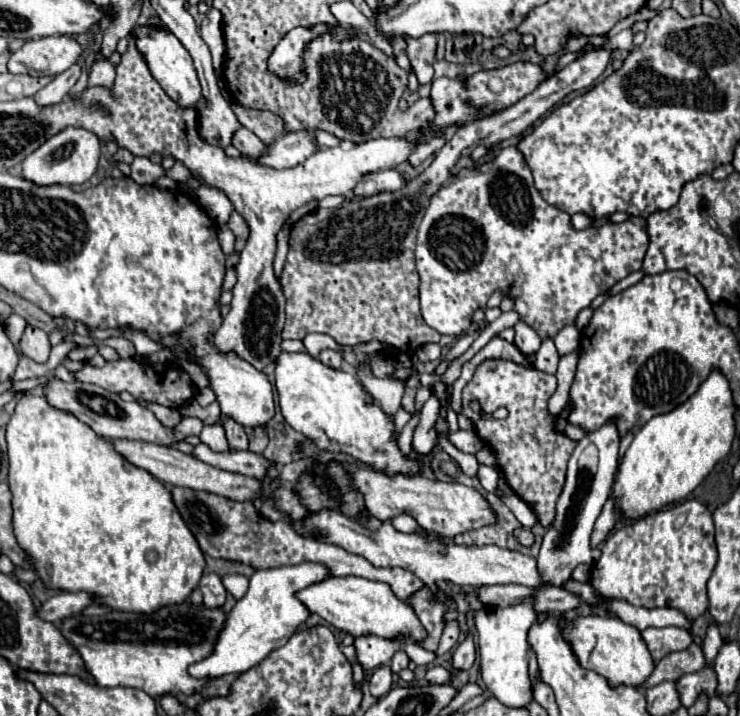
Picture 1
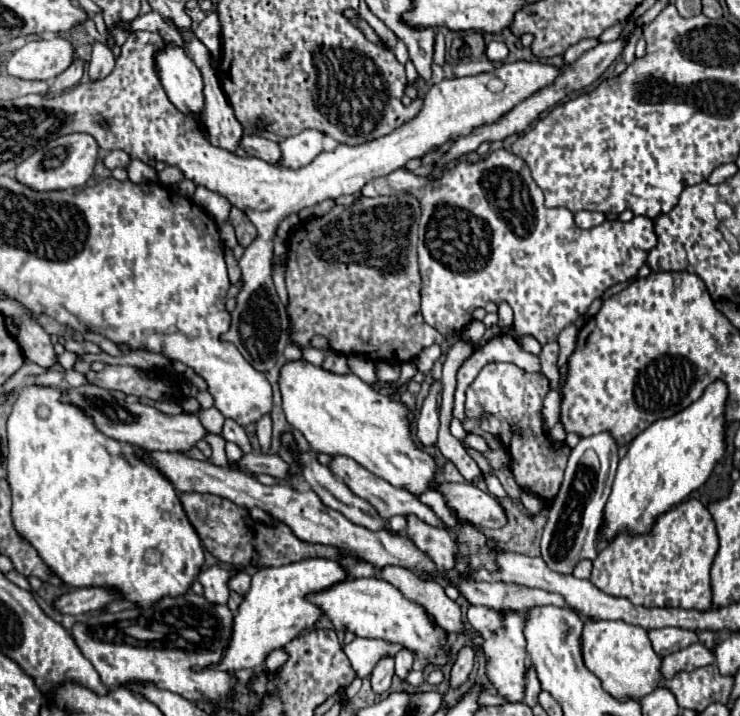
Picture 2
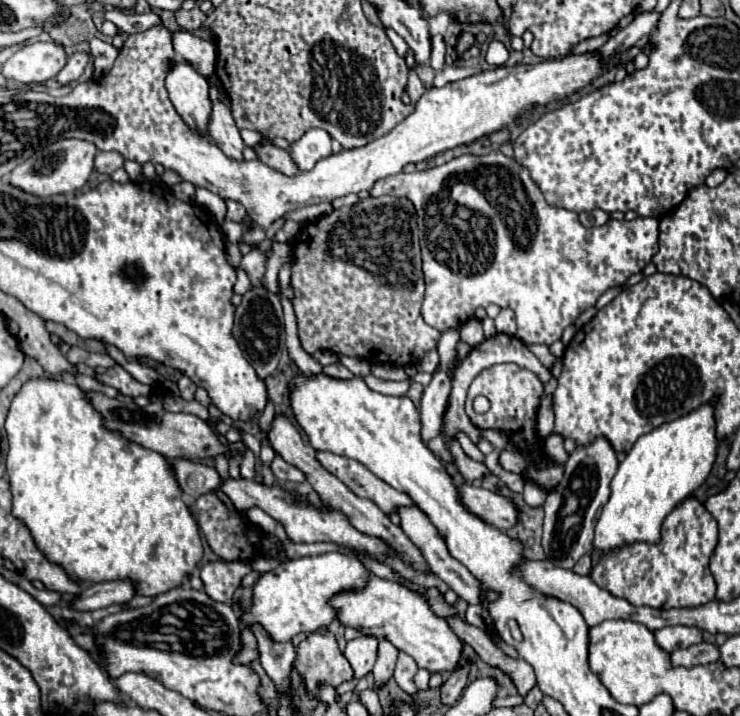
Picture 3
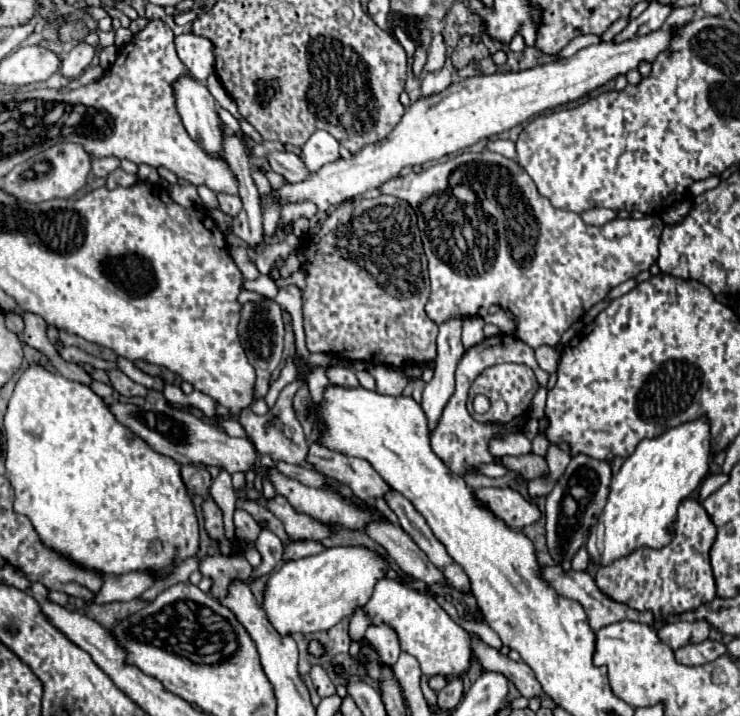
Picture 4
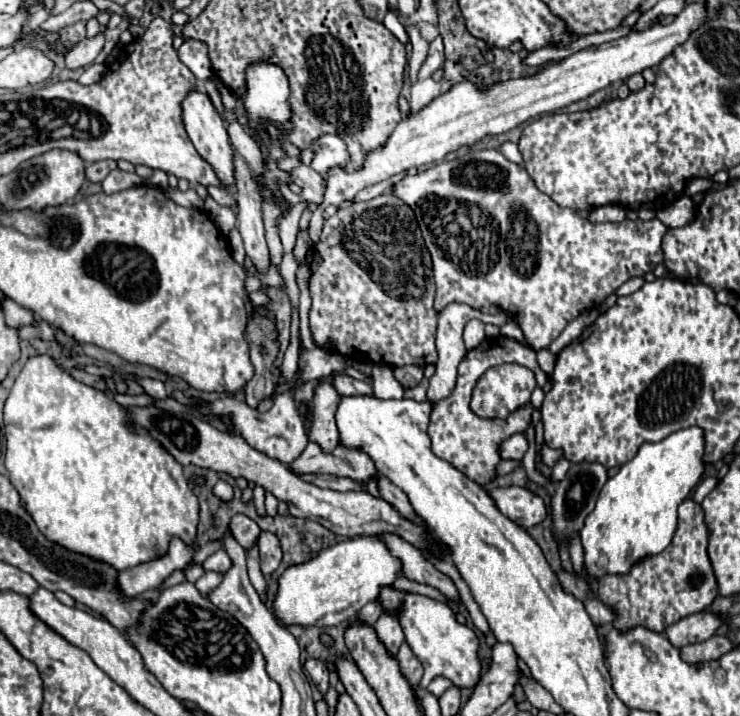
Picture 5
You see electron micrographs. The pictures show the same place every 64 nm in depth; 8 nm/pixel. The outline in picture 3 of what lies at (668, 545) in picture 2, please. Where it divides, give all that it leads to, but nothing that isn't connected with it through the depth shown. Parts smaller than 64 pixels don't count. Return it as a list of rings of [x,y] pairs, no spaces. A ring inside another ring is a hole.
[[[686,498],[680,502],[662,522],[658,544],[648,542],[636,542],[634,546],[622,546],[618,550],[610,550],[610,554],[602,554],[596,566],[592,568],[590,578],[604,590],[608,590],[612,596],[624,598],[634,606],[650,606],[650,608],[692,608],[692,606],[704,606],[706,602],[714,600],[716,584],[708,570],[710,556],[718,544],[718,528],[710,512],[696,500]]]

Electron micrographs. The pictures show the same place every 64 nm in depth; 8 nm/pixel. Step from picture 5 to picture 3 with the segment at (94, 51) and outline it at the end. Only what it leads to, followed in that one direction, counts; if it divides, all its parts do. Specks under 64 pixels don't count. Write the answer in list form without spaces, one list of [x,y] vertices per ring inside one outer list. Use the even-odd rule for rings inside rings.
[[[78,52],[78,54],[68,56],[68,64],[66,64],[66,66],[60,70],[60,74],[56,76],[58,84],[68,86],[68,84],[76,82],[76,80],[82,76],[88,60],[90,60],[90,54],[84,54],[84,52]]]

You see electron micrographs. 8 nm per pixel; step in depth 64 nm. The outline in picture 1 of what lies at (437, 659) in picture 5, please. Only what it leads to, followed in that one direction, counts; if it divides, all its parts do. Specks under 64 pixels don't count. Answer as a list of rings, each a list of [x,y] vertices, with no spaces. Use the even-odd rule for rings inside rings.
[[[326,576],[322,582],[310,584],[306,590],[300,590],[296,598],[314,614],[322,616],[332,626],[352,634],[352,636],[364,636],[364,634],[376,634],[382,638],[398,638],[400,634],[412,642],[420,642],[426,636],[426,630],[418,622],[414,610],[406,606],[404,600],[394,596],[390,586],[382,582],[372,582],[358,576]]]

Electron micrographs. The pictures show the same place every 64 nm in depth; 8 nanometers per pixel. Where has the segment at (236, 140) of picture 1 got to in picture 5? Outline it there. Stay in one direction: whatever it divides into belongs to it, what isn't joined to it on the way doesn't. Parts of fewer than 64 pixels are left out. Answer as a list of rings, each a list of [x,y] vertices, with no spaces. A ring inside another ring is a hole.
[[[294,156],[282,158],[282,162],[278,162],[278,166],[282,166],[282,170],[286,170],[286,174],[290,174],[292,182],[302,188],[302,198],[304,200],[316,202],[316,204],[322,202],[322,194],[324,194],[324,186],[326,186],[322,174],[314,172],[310,166],[302,164]]]

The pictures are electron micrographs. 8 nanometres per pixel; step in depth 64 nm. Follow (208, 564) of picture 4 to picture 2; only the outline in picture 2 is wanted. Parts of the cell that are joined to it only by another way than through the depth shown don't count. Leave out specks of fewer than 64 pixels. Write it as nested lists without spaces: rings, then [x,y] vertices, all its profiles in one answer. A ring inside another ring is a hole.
[[[212,566],[200,572],[198,580],[204,586],[204,598],[212,604],[226,604],[228,602],[228,580],[234,576],[236,570],[224,570],[220,566]]]

